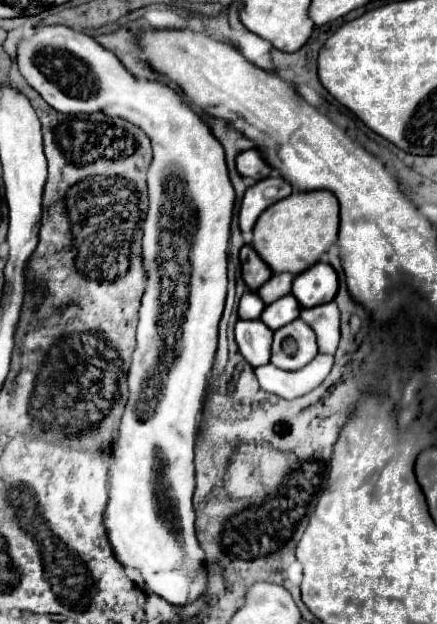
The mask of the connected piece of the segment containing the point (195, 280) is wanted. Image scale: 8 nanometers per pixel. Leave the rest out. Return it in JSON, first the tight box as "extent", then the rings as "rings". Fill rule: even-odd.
{"extent":[16,25,234,605],"rings":[[[48,25],[48,27],[40,27],[32,37],[24,37],[18,41],[16,47],[16,63],[18,69],[22,73],[22,77],[28,81],[28,85],[40,93],[40,97],[54,107],[60,113],[96,113],[96,111],[104,111],[106,115],[120,115],[124,119],[128,119],[130,123],[140,125],[140,129],[144,129],[144,133],[150,137],[152,141],[152,149],[154,149],[154,159],[152,165],[148,169],[148,197],[150,197],[150,207],[148,207],[148,215],[144,221],[144,239],[142,239],[142,257],[148,263],[148,283],[146,283],[146,293],[142,297],[142,307],[140,307],[140,323],[138,323],[138,345],[132,357],[132,367],[128,371],[128,389],[130,389],[130,397],[128,397],[128,405],[126,411],[122,415],[120,421],[120,433],[118,439],[114,443],[112,455],[110,455],[110,467],[108,467],[108,507],[104,513],[104,523],[108,527],[110,533],[110,543],[116,551],[116,557],[120,559],[120,563],[124,565],[132,565],[140,571],[142,575],[142,591],[146,593],[156,593],[162,599],[166,599],[172,605],[188,605],[194,599],[198,599],[204,589],[206,589],[206,571],[204,571],[204,551],[198,545],[196,539],[196,531],[194,531],[194,507],[192,507],[192,495],[194,495],[194,441],[196,441],[196,415],[202,411],[204,405],[204,395],[206,395],[206,387],[208,387],[208,379],[212,373],[212,363],[214,363],[214,355],[216,355],[216,345],[218,345],[218,323],[224,311],[224,301],[226,301],[226,287],[228,287],[228,277],[226,277],[226,265],[228,265],[228,239],[230,239],[230,221],[232,221],[232,209],[234,209],[234,187],[230,183],[228,177],[228,169],[226,169],[226,161],[224,161],[224,149],[220,145],[220,141],[210,133],[208,125],[204,121],[200,121],[200,117],[186,107],[180,97],[164,83],[160,81],[138,81],[134,79],[124,65],[116,59],[116,55],[112,55],[112,51],[100,47],[100,43],[96,43],[94,37],[74,31],[70,27],[64,25]]]}

